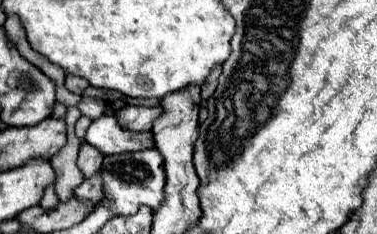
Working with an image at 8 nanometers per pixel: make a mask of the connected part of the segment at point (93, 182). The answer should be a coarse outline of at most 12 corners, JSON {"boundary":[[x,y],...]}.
{"boundary":[[97,171],[75,189],[79,199],[103,199],[103,175]]}

